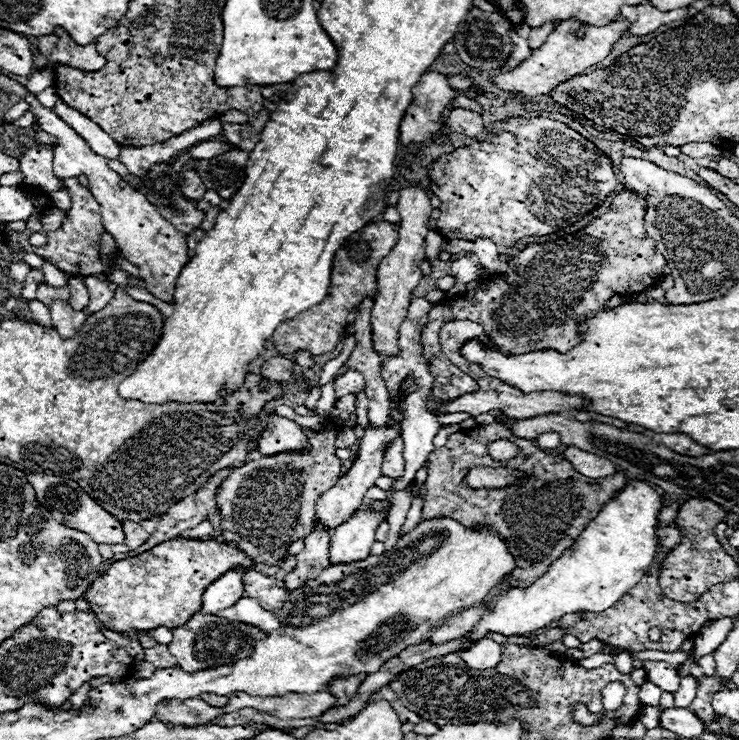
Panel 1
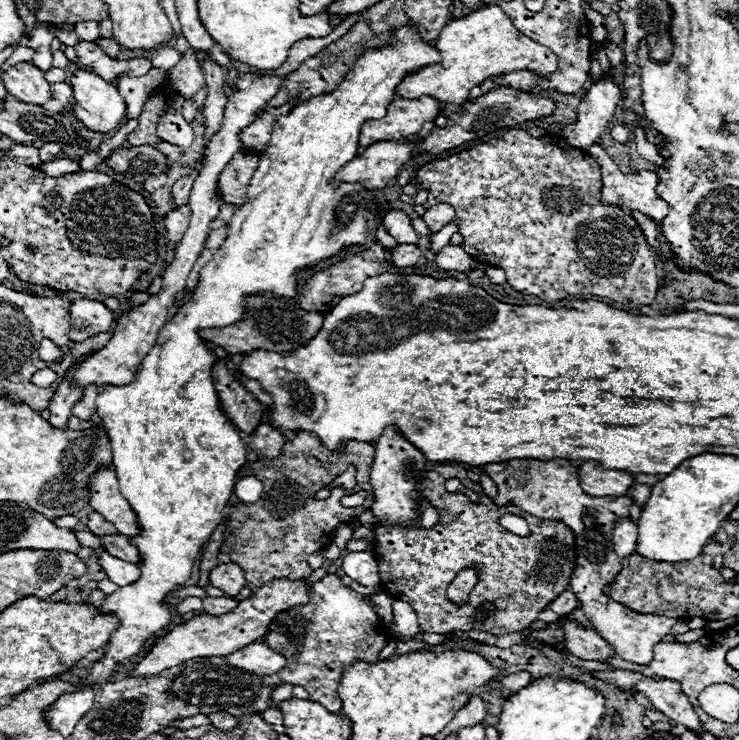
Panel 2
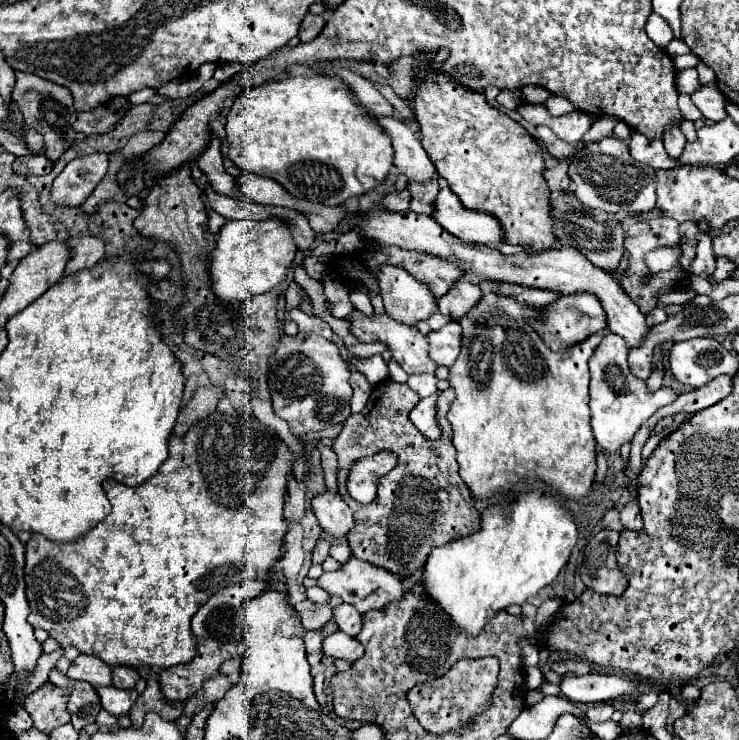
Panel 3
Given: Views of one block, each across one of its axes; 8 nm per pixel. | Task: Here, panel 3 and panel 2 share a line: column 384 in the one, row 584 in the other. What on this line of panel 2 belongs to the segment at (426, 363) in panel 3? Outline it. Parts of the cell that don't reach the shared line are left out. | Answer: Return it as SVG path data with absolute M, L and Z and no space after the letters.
M326 574L312 586L310 602L278 614L276 622L272 622L270 634L264 636L266 642L280 646L280 650L288 654L288 666L272 676L266 676L264 684L280 686L288 682L302 686L312 700L320 702L330 712L338 712L340 698L336 690L346 666L358 660L378 662L378 652L388 644L388 636L378 622L380 618L376 614L376 606L366 596L344 586L336 574Z

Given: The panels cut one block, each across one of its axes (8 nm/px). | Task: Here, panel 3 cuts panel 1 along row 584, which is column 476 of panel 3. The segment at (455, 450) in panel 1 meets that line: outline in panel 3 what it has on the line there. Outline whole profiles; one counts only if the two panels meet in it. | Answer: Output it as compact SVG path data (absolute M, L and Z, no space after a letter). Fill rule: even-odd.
M384 380L374 386L366 408L348 416L342 432L334 440L334 452L338 454L338 488L342 500L352 508L356 526L348 534L350 550L356 558L366 560L392 574L410 576L422 570L428 554L450 540L468 536L478 530L480 514L474 506L472 494L458 476L458 464L452 446L450 422L446 420L448 406L454 400L452 388L440 393L436 402L436 422L442 429L438 440L428 440L408 418L410 410L418 404L418 394L406 384ZM380 450L392 450L398 454L398 466L380 478L380 486L374 502L360 504L352 500L346 488L350 466Z

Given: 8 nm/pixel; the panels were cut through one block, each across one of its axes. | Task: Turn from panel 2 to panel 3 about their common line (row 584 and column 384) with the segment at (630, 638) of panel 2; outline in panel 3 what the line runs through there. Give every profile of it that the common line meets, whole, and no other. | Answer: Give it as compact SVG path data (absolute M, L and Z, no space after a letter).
M350 558L340 570L336 572L324 572L320 578L318 578L318 586L324 588L328 594L336 594L340 596L346 604L352 604L352 606L358 606L360 614L368 612L368 610L374 610L374 608L384 608L388 602L396 602L402 598L404 594L404 588L402 588L402 582L390 574L388 570L384 568L376 568L364 560L358 560L358 558Z

